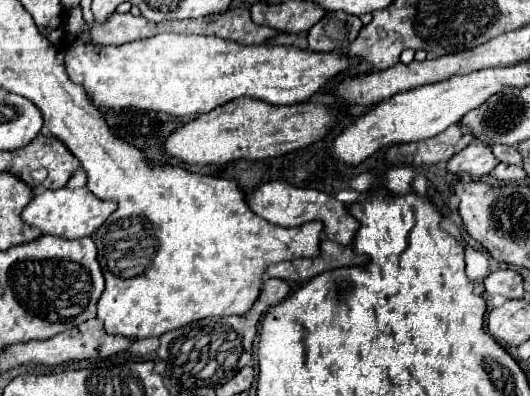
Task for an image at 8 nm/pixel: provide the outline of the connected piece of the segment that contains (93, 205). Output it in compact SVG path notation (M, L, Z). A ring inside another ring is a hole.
M85 186L75 190L59 188L59 190L45 190L43 194L35 196L29 202L29 206L23 210L23 220L39 228L43 234L63 236L63 238L83 238L83 236L91 236L115 210L117 210L117 202L99 200Z

